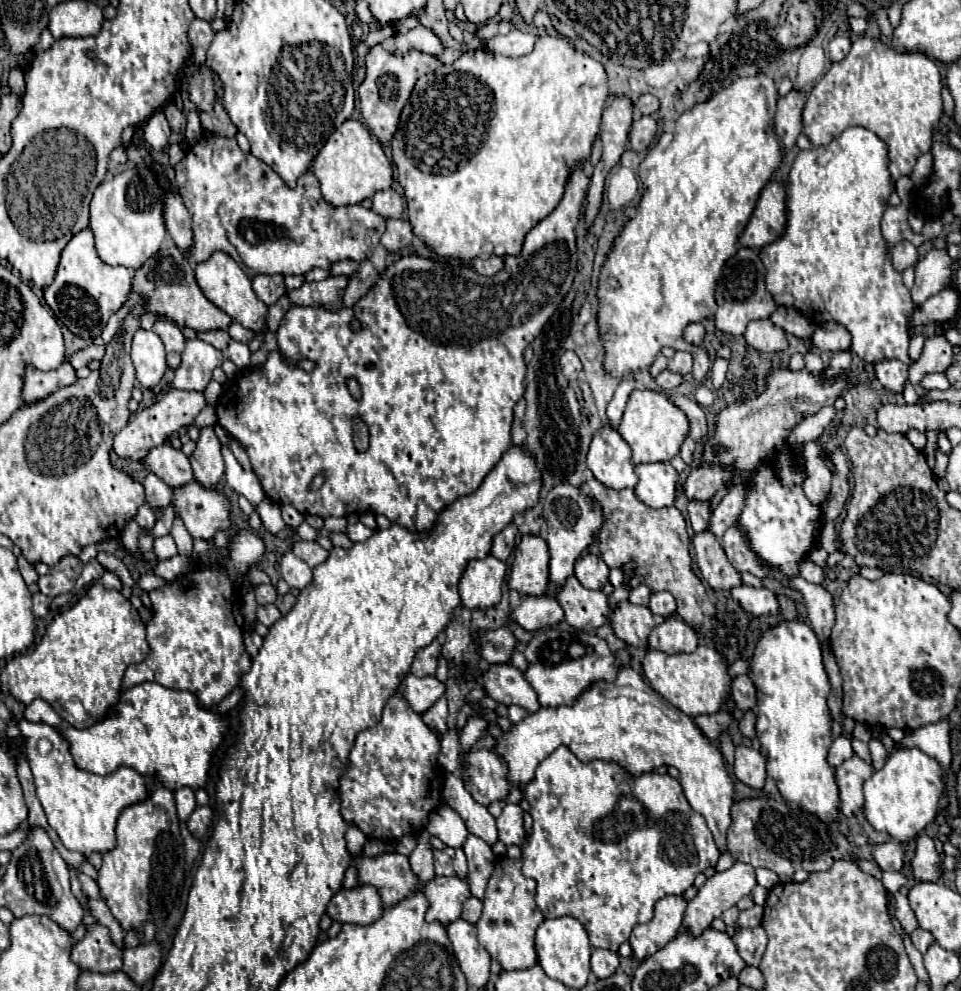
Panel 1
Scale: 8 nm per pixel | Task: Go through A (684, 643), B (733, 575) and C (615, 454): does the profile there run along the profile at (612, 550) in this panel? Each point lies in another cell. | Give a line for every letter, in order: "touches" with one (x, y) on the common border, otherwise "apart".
A: touches (686, 622)
B: touches (692, 551)
C: touches (610, 487)

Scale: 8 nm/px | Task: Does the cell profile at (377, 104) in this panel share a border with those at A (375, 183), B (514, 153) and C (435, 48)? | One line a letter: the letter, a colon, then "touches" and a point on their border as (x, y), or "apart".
A: touches (371, 132)
B: touches (408, 101)
C: touches (408, 51)

